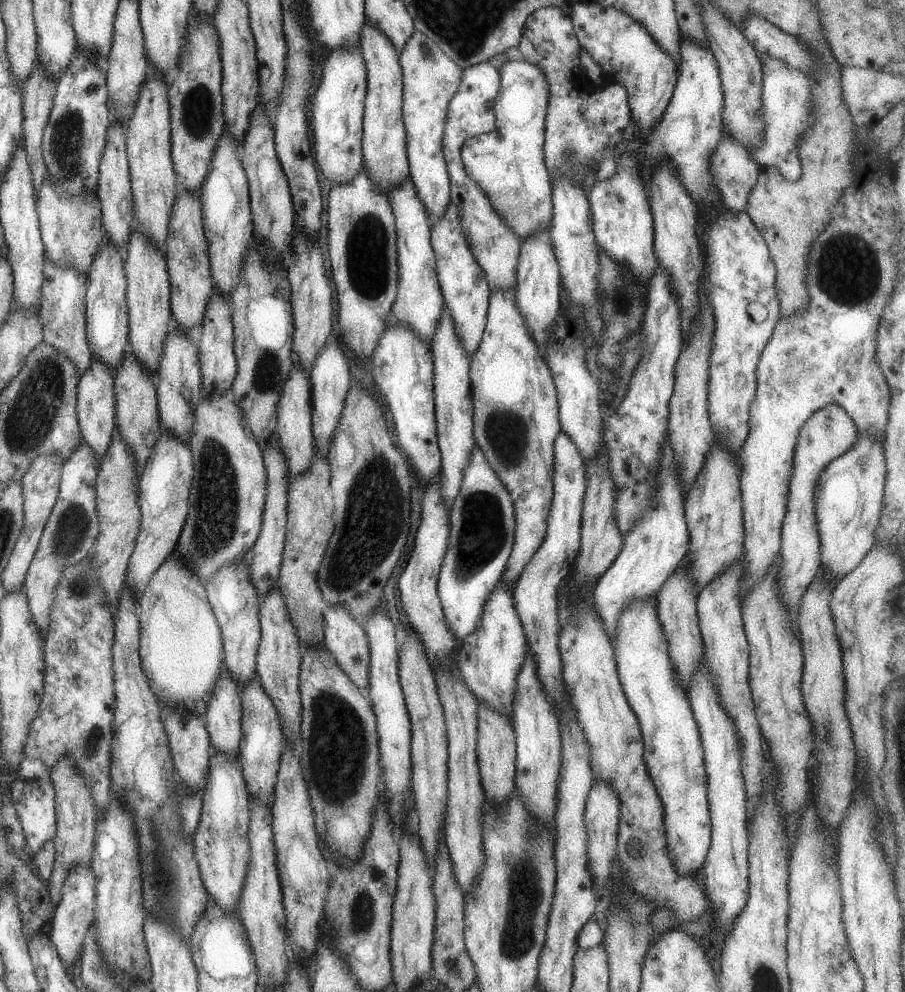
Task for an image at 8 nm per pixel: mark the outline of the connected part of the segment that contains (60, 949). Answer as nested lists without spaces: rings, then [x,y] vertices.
[[[71,866],[65,880],[61,885],[61,898],[55,906],[48,923],[47,935],[49,942],[55,948],[57,956],[61,959],[63,966],[69,971],[77,961],[81,952],[81,942],[83,936],[89,928],[94,918],[95,908],[95,878],[93,878],[92,868],[85,866]]]

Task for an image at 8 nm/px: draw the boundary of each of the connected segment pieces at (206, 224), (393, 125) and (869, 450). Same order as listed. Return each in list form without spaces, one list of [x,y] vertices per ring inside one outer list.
[[[225,129],[215,144],[213,158],[207,166],[198,197],[201,201],[202,228],[207,241],[212,284],[221,296],[227,298],[239,280],[243,256],[255,230],[252,228],[247,177],[239,159],[239,145]]]
[[[363,21],[359,30],[363,62],[366,72],[366,92],[363,108],[361,136],[362,169],[373,186],[385,196],[393,186],[399,186],[409,176],[407,150],[405,150],[405,130],[401,120],[401,100],[403,100],[402,70],[398,56],[391,42],[373,26]]]
[[[857,433],[857,442],[841,456],[831,460],[819,474],[815,486],[815,528],[819,536],[821,574],[825,580],[835,580],[835,586],[849,574],[863,555],[874,545],[874,533],[883,505],[885,457],[882,442]]]

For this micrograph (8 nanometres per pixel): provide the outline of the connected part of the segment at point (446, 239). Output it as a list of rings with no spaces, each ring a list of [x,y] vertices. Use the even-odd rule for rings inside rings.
[[[448,202],[441,218],[430,228],[430,245],[435,256],[436,277],[444,307],[453,320],[455,334],[459,336],[461,346],[471,356],[483,338],[490,292],[483,270],[475,262],[467,244],[459,228],[459,208]]]

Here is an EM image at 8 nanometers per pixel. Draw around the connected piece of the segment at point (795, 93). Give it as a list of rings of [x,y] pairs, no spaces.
[[[760,56],[761,96],[759,96],[759,112],[763,120],[761,144],[753,148],[749,156],[757,166],[775,166],[779,174],[787,182],[795,182],[799,178],[800,164],[795,144],[803,136],[807,126],[809,110],[811,110],[811,84],[804,72],[791,68],[789,64],[770,56]]]

